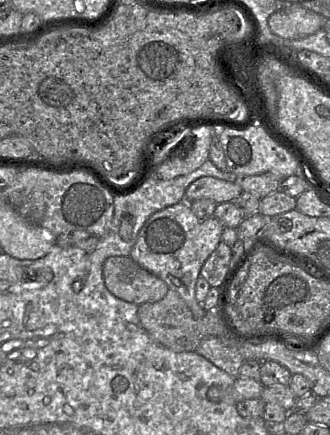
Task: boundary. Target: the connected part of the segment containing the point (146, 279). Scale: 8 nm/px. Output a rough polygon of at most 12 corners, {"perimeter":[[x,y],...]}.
{"perimeter":[[130,256],[108,257],[105,286],[138,306],[170,289]]}

